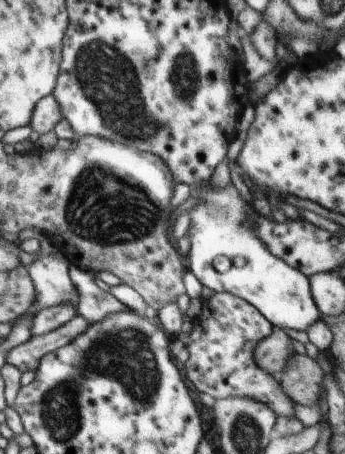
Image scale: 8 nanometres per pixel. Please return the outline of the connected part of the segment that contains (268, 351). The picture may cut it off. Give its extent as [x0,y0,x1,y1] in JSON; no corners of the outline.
[254,327,294,377]

